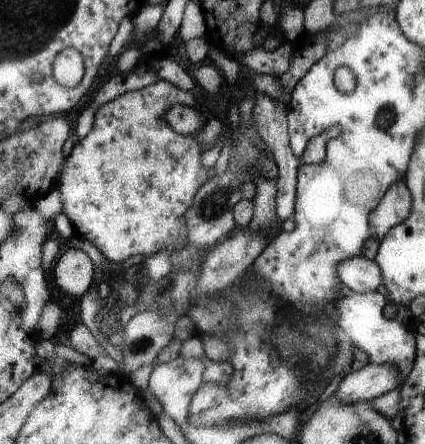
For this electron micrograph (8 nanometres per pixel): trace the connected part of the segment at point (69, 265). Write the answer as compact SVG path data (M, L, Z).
M69 246L56 263L55 283L69 295L83 295L95 285L96 267L87 251Z

